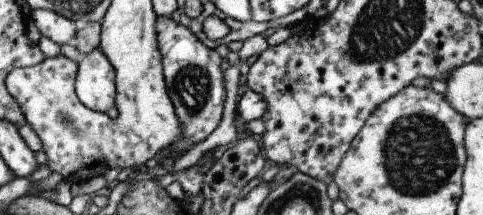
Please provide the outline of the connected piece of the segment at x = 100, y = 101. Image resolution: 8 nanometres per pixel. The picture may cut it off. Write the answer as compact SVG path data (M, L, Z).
M100 47L78 64L74 89L79 100L93 111L106 113L116 101L116 72Z

